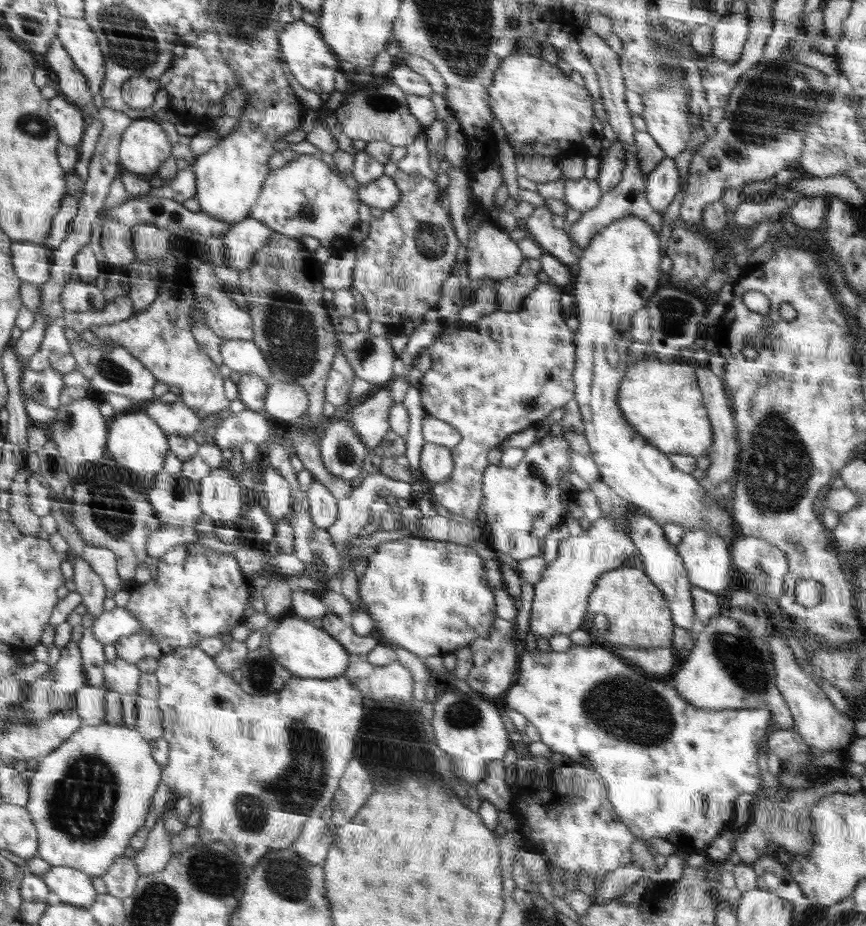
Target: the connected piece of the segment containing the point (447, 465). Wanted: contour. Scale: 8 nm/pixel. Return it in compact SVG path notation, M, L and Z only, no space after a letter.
M425 442L422 445L419 468L420 474L437 483L444 482L453 469L453 454L448 447Z

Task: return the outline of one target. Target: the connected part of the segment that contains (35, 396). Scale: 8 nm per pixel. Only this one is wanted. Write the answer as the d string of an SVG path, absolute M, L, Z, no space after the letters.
M49 368L39 372L24 371L20 381L24 397L55 410L60 406L58 398L64 383L63 374Z

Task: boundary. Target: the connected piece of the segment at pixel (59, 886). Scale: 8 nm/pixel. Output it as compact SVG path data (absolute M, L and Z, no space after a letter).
M51 866L50 870L42 875L42 878L45 880L50 892L57 894L62 903L88 908L93 904L94 900L97 900L96 892L94 892L95 886L92 886L93 880L90 880L86 873L81 870L72 867Z

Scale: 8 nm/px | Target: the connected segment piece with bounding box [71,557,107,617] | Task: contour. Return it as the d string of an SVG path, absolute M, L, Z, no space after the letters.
M75 557L72 564L74 578L71 582L76 584L76 592L81 596L82 604L86 606L88 614L100 616L104 610L103 602L107 590L102 578L97 576L92 566L88 566L82 558Z

